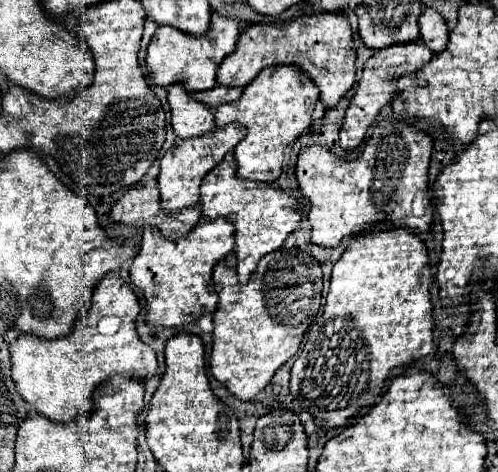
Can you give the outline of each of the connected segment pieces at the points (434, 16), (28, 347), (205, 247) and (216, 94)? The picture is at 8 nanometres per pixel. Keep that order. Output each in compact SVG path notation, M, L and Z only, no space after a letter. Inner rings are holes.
M428 7L420 15L420 33L422 33L422 41L434 53L442 53L446 49L448 27L446 27L446 21L442 19L442 15L436 9L430 9Z
M104 275L94 289L88 315L76 321L70 335L52 341L20 333L20 337L10 345L12 379L18 393L32 403L40 415L58 423L68 423L80 413L92 411L92 393L108 377L118 373L146 379L148 373L158 369L158 361L154 349L138 337L134 323L138 313L138 299L128 283L120 275ZM110 319L114 319L114 327L106 327Z
M200 219L192 233L178 239L166 239L158 231L144 231L140 251L130 267L132 283L144 291L148 303L148 323L162 327L180 327L198 317L214 313L218 295L214 291L212 269L234 249L234 225L224 219Z
M216 85L214 89L208 89L208 91L196 91L192 93L192 97L200 103L206 103L210 107L218 107L222 103L230 103L230 101L236 101L238 97L242 95L242 89L234 89L234 87L224 87L224 85Z

